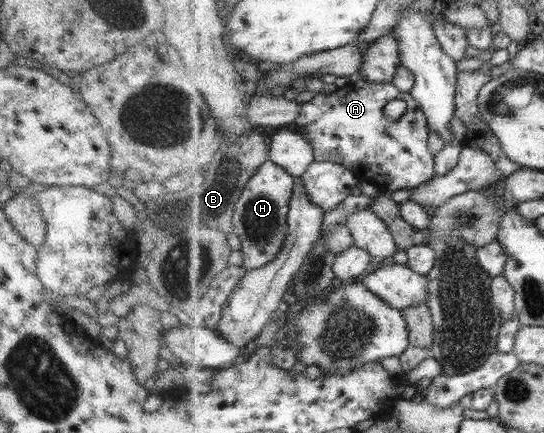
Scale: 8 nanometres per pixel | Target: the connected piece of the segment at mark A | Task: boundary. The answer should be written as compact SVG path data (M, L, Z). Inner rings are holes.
M362 78L342 81L334 92L317 94L312 100L302 103L300 117L292 128L308 134L315 151L315 161L341 163L360 181L374 185L379 192L390 195L398 190L413 190L437 177L435 155L429 146L431 130L428 128L428 115L411 92L400 90L393 82L370 82ZM394 99L406 100L408 104L408 111L396 121L384 115L386 104Z

